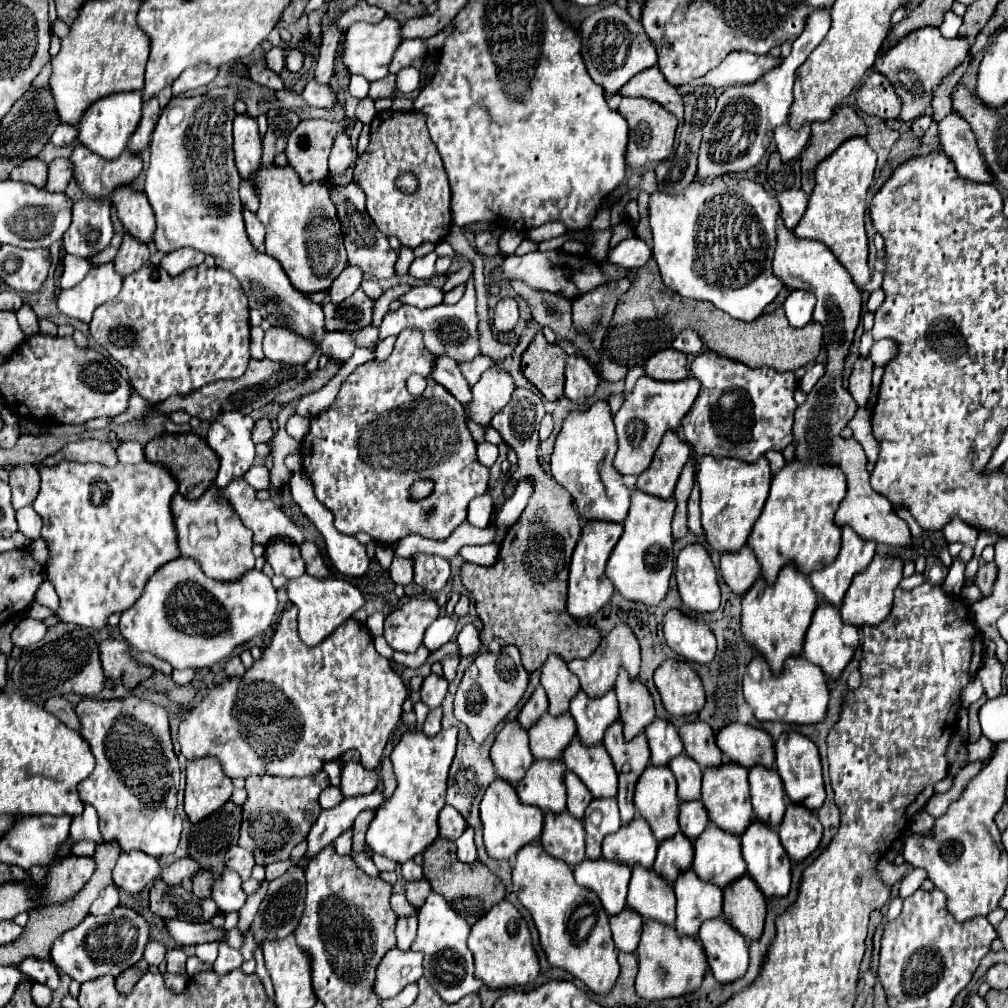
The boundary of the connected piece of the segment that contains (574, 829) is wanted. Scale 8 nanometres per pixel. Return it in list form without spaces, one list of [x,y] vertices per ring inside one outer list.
[[[567,812],[561,816],[545,818],[545,832],[541,834],[541,846],[557,860],[563,860],[571,868],[585,860],[585,828],[581,820],[573,820]]]

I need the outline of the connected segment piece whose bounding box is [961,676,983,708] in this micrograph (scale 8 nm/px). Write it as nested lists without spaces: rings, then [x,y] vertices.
[[[975,676],[963,690],[961,690],[961,700],[963,700],[963,706],[967,708],[969,704],[973,704],[981,694],[983,694],[983,686],[981,686],[981,680]]]

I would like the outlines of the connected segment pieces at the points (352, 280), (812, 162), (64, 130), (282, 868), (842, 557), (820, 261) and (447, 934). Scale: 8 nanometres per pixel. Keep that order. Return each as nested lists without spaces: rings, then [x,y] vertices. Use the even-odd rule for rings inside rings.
[[[345,266],[345,270],[339,274],[339,278],[331,284],[329,288],[329,294],[331,294],[331,302],[333,304],[339,304],[343,302],[345,298],[349,298],[361,284],[361,270],[359,268],[353,268],[353,266]]]
[[[837,108],[827,122],[811,124],[813,142],[801,156],[801,174],[803,174],[803,192],[811,194],[815,188],[815,168],[821,160],[831,156],[845,140],[867,136],[867,124],[857,116],[853,108]]]
[[[59,124],[51,136],[51,142],[57,146],[69,146],[77,140],[77,128],[69,128],[67,124]]]
[[[290,860],[277,861],[275,864],[269,864],[265,868],[265,874],[267,874],[267,880],[269,882],[281,877],[287,870],[293,866],[293,862]]]
[[[843,530],[841,552],[833,564],[829,564],[821,572],[813,572],[809,582],[819,598],[827,604],[841,608],[843,596],[855,574],[863,572],[875,556],[875,544],[863,544],[863,540],[851,530]]]
[[[779,220],[773,272],[775,276],[781,276],[783,284],[815,294],[817,298],[815,320],[825,328],[825,336],[831,336],[833,332],[839,332],[841,336],[841,344],[831,346],[831,354],[847,354],[855,336],[855,328],[859,324],[859,316],[861,316],[861,290],[853,284],[849,272],[839,264],[839,260],[835,260],[829,248],[823,246],[821,242],[797,240],[793,232],[789,232]],[[833,328],[839,328],[839,330],[833,330]]]
[[[435,892],[429,894],[427,902],[419,908],[417,916],[419,928],[411,950],[423,954],[423,976],[433,986],[433,990],[447,1004],[455,1004],[463,996],[477,992],[481,988],[481,980],[473,976],[473,956],[467,948],[467,936],[471,926],[467,924],[467,920],[457,916],[449,908],[449,904],[445,904],[445,900],[441,900],[441,896],[437,896]]]

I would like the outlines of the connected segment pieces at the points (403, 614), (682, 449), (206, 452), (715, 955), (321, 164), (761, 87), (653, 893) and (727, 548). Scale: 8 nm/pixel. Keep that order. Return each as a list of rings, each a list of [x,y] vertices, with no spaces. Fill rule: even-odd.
[[[433,596],[409,600],[385,618],[385,640],[393,650],[415,652],[421,646],[425,630],[437,620],[439,606]]]
[[[675,432],[673,436],[665,436],[655,452],[651,466],[637,478],[635,490],[659,496],[663,500],[671,498],[677,478],[689,460],[689,454],[689,446],[679,440]]]
[[[165,434],[153,438],[145,446],[145,460],[165,466],[177,480],[179,494],[187,500],[197,500],[213,486],[213,480],[217,476],[217,456],[213,456],[213,450],[197,434]]]
[[[707,920],[701,926],[699,940],[707,952],[709,968],[717,982],[729,984],[745,976],[749,966],[747,940],[729,928],[723,920]]]
[[[301,120],[299,126],[291,132],[285,156],[289,166],[299,174],[303,184],[319,182],[327,178],[327,158],[335,136],[347,132],[355,120]]]
[[[829,10],[815,12],[809,16],[809,24],[805,24],[805,32],[793,42],[793,50],[787,58],[781,58],[773,70],[765,72],[761,80],[745,86],[729,86],[717,98],[717,108],[709,116],[707,124],[703,126],[703,138],[697,152],[697,182],[711,182],[723,174],[737,174],[747,172],[765,156],[773,132],[787,120],[789,104],[793,102],[793,80],[795,70],[805,62],[805,58],[819,46],[829,30]],[[767,138],[767,146],[765,146]]]
[[[633,868],[627,906],[645,920],[657,920],[667,926],[675,924],[673,888],[665,888],[665,884],[653,876],[653,870],[645,872],[645,868]]]
[[[703,456],[697,470],[697,484],[701,488],[701,522],[707,542],[719,554],[739,552],[761,516],[769,494],[771,470],[767,458],[763,456],[753,464],[741,464],[741,460],[717,460],[713,456]]]

